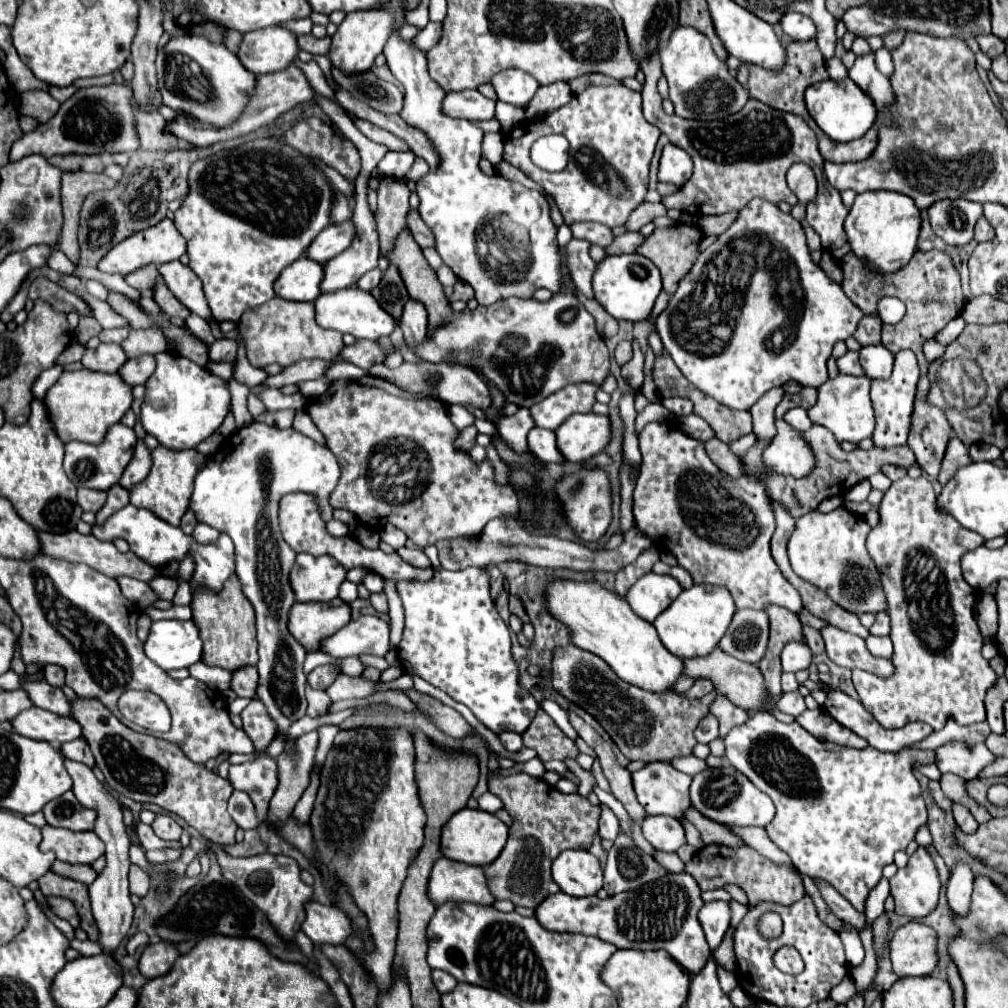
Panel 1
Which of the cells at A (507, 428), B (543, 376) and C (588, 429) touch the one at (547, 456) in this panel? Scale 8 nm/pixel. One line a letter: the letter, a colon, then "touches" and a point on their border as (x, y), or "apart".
A: touches (526, 437)
B: apart
C: touches (558, 448)

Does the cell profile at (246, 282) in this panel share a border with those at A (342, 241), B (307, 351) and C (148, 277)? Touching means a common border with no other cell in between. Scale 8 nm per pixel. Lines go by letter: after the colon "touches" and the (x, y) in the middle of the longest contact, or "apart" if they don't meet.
A: touches (314, 238)
B: touches (255, 308)
C: apart

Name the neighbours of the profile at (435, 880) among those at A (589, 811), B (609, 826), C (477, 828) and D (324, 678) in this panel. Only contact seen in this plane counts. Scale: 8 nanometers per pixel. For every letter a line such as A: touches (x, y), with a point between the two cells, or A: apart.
A: touches (487, 885)
B: apart
C: touches (462, 862)
D: apart

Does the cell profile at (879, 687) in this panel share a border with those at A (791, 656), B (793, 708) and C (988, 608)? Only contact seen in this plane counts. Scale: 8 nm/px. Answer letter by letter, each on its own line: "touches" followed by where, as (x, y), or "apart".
A: apart
B: apart
C: touches (975, 619)

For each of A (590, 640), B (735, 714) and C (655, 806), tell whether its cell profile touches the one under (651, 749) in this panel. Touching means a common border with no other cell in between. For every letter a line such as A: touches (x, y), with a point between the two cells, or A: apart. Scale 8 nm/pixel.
A: touches (617, 674)
B: touches (712, 702)
C: touches (658, 761)

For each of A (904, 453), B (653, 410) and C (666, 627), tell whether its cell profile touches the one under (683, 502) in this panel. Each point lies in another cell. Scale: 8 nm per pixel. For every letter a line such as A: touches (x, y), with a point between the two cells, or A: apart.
A: touches (764, 481)
B: touches (653, 422)
C: touches (720, 586)

